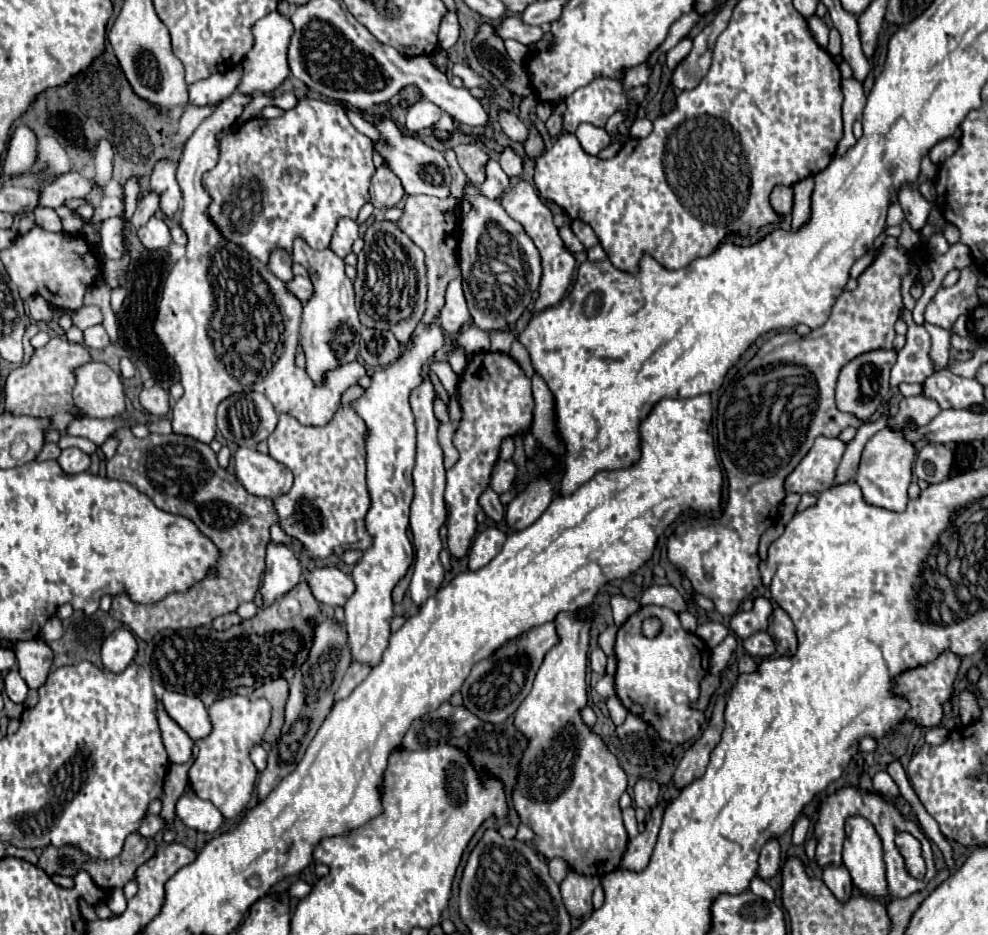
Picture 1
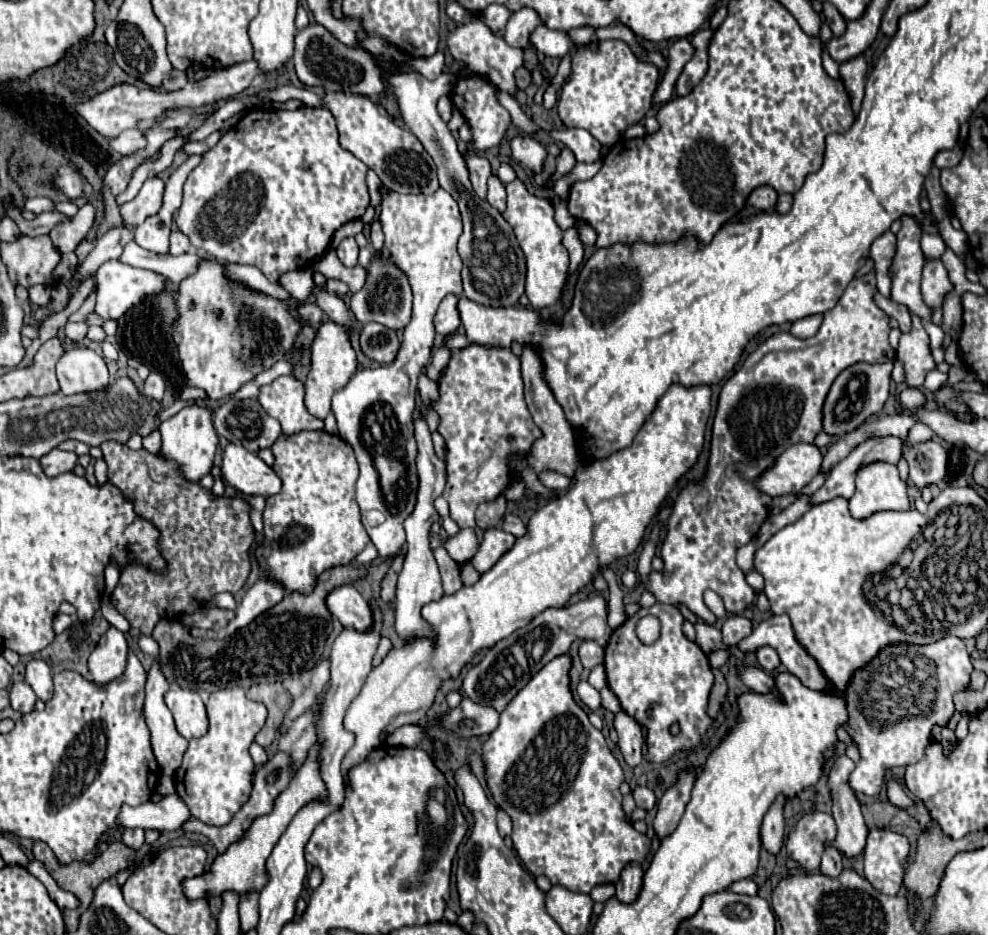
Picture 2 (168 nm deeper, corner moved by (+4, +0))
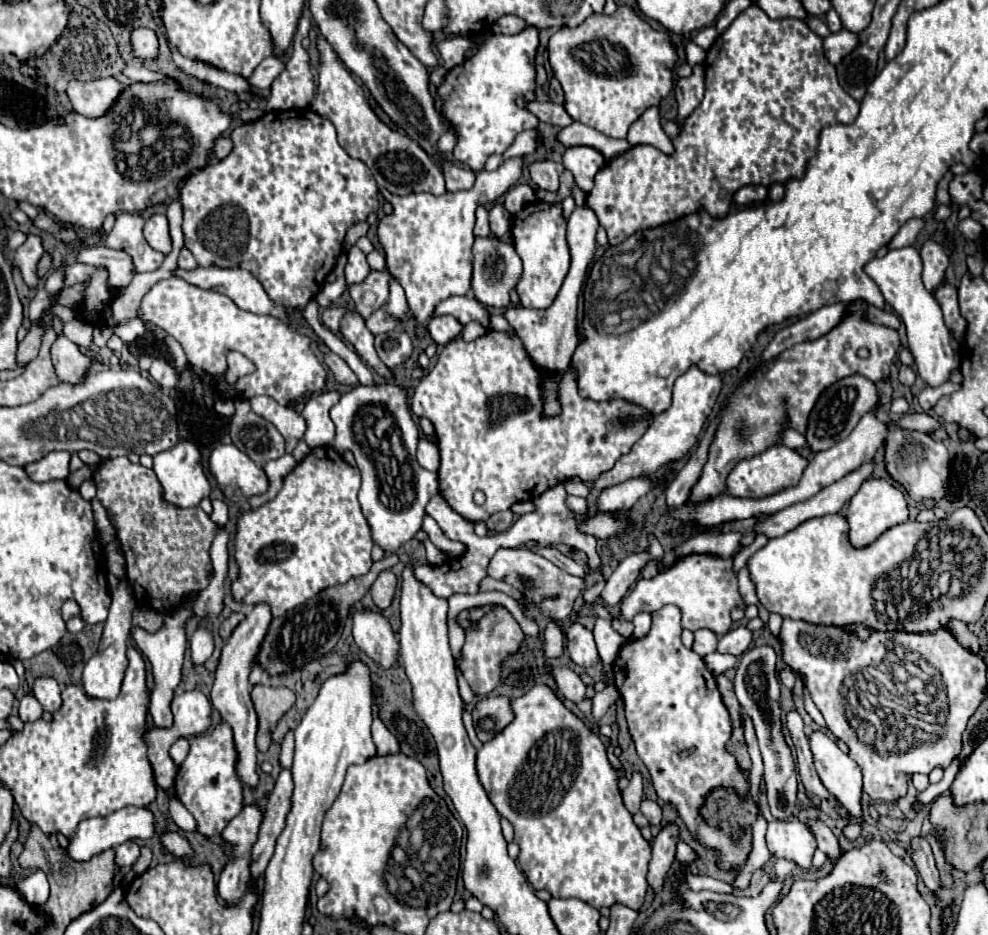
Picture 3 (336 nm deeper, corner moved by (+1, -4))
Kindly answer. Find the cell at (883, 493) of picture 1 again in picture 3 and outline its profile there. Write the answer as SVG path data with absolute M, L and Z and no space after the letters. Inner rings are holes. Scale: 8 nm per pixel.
M867 479L859 487L859 491L851 497L849 507L847 507L845 519L849 523L849 543L855 549L863 549L863 547L871 545L875 539L879 539L879 535L883 535L883 531L887 531L899 523L905 523L907 517L909 517L907 501L895 485L887 483L885 479L871 479L871 481Z

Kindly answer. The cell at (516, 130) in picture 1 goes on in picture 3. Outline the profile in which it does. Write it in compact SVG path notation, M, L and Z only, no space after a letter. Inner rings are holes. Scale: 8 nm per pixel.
M539 161L531 165L531 179L539 189L557 191L559 189L559 167L553 161Z

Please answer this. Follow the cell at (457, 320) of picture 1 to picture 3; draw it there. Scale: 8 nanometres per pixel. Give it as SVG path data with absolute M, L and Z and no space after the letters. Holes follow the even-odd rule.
M443 315L443 317L433 317L427 325L429 329L429 335L435 343L439 345L447 345L451 339L455 339L459 333L461 333L461 323L451 317L451 315Z

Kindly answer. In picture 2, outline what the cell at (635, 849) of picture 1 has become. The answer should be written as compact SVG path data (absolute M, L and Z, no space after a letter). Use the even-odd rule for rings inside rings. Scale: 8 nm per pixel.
M628 863L620 879L616 881L616 897L624 903L632 903L638 897L638 891L642 887L642 867L638 863Z

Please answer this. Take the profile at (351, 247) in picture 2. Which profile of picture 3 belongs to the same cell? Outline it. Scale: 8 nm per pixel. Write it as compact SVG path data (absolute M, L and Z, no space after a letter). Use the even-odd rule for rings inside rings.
M353 247L347 255L347 265L345 265L345 281L347 285L355 285L355 283L361 283L367 275L369 275L371 267L363 255L363 251L359 247Z

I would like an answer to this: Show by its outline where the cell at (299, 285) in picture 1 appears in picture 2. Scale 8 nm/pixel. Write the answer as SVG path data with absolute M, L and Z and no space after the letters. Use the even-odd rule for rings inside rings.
M314 287L314 289L312 289L312 295L314 295L314 299L316 299L316 305L318 305L332 321L342 323L342 325L346 325L346 327L352 325L348 307L346 307L346 303L344 303L338 295L328 293L328 291L324 291L322 287Z

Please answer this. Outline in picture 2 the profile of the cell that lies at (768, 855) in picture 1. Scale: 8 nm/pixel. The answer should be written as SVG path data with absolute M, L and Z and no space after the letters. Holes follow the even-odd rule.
M778 797L776 803L772 805L772 809L766 813L766 817L762 821L762 827L760 827L762 847L770 855L776 855L780 851L780 847L782 847L782 837L784 837L782 809L784 809L784 797Z

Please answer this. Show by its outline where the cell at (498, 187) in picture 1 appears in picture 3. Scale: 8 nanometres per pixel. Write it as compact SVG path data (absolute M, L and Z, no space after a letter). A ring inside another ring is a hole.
M495 203L489 211L489 225L491 225L491 233L495 237L503 237L509 227L511 227L511 215L505 211L505 207L501 203Z

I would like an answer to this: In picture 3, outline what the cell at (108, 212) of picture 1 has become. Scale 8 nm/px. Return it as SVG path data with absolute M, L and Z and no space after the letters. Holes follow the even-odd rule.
M29 235L27 241L13 251L13 265L21 271L25 283L29 287L37 285L37 263L43 255L43 247L41 247L41 239L35 235Z

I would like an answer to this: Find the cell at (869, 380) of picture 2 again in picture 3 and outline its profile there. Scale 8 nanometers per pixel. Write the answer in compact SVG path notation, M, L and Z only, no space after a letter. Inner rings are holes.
M851 375L845 377L837 383L833 383L831 387L827 387L815 407L811 409L809 421L807 421L807 431L805 431L805 439L807 439L807 447L811 453L819 453L825 451L829 447L833 447L835 443L843 441L845 437L849 437L849 433L855 429L855 425L859 423L859 419L871 411L877 405L877 389L875 383L861 377L861 375Z

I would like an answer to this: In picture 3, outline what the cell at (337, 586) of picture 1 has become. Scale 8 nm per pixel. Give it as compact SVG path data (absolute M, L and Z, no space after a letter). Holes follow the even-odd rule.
M353 609L353 637L363 653L367 653L383 669L393 669L399 659L399 641L389 621L367 609Z

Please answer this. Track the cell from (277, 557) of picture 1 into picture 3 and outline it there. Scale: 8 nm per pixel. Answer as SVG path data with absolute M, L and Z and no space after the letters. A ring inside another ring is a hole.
M261 603L251 609L251 613L245 617L243 623L233 631L231 639L225 643L221 661L215 673L215 685L211 689L211 703L221 713L221 719L231 727L235 751L237 751L237 779L249 787L257 789L259 775L257 775L257 747L255 747L255 733L257 733L257 715L251 703L251 687L249 687L249 673L255 663L255 655L259 653L263 635L267 633L267 627L271 623L271 611L269 605Z

